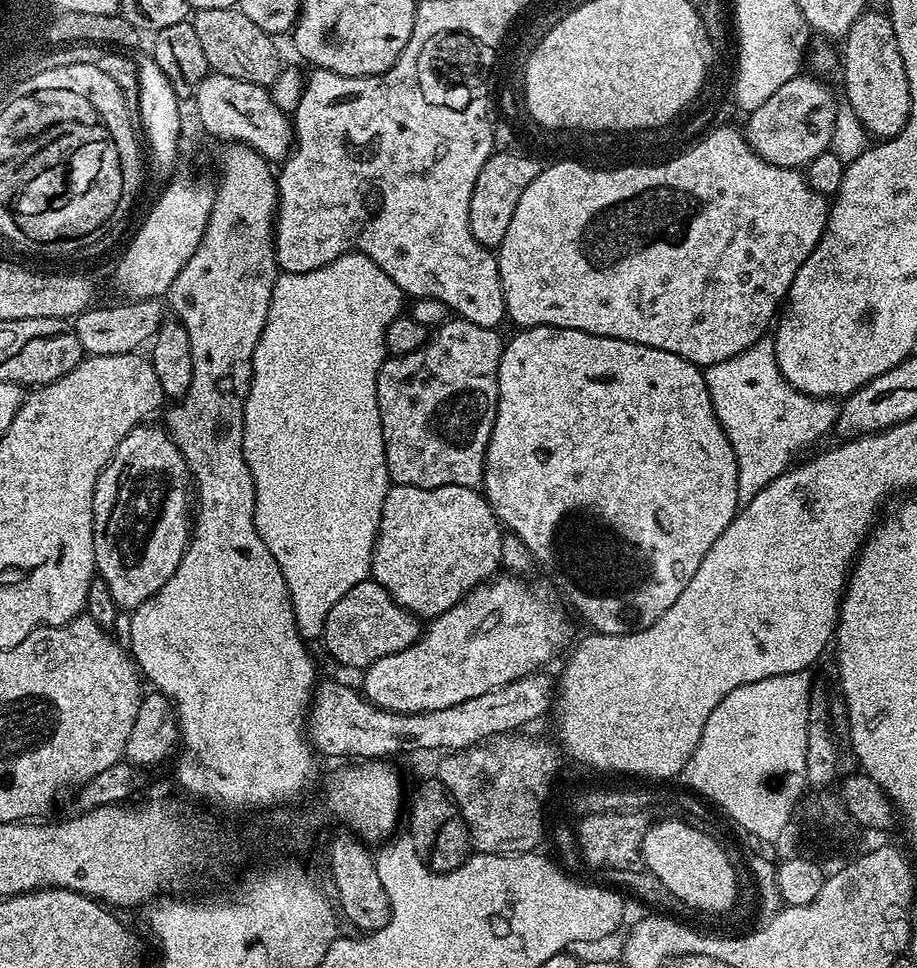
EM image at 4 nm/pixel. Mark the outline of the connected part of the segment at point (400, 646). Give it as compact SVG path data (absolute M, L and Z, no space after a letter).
M369 578L334 602L330 614L326 614L322 644L338 663L363 670L378 662L378 658L406 650L421 635L421 617L406 611L377 580Z

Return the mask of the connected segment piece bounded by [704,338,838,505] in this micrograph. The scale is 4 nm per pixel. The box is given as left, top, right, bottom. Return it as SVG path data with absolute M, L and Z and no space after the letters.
M771 339L759 340L726 362L711 364L704 372L704 381L710 390L714 414L728 435L738 462L738 498L741 505L749 504L758 490L781 476L793 463L795 452L802 451L807 444L822 439L827 432L835 429L837 405L828 398L805 396L790 386L778 370Z

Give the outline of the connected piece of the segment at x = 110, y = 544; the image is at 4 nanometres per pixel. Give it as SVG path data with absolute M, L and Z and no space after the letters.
M148 422L141 423L134 430L130 430L130 434L126 438L122 438L118 450L114 450L110 462L100 472L94 490L94 498L92 499L92 533L94 534L94 554L96 555L96 576L106 582L117 609L120 610L131 610L142 606L142 602L146 602L154 594L158 594L158 590L162 590L162 586L166 586L166 582L170 582L174 570L178 570L178 562L182 562L184 551L188 549L190 539L190 504L188 508L190 473L188 471L188 459L180 453L178 446L163 427L151 428L150 425L151 423Z

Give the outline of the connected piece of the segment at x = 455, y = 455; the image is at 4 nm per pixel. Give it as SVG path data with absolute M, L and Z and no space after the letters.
M451 318L425 339L414 354L388 356L378 370L376 393L388 479L392 484L419 488L466 486L479 489L484 482L484 459L494 430L498 406L498 366L505 341L495 328L478 326L469 320Z

